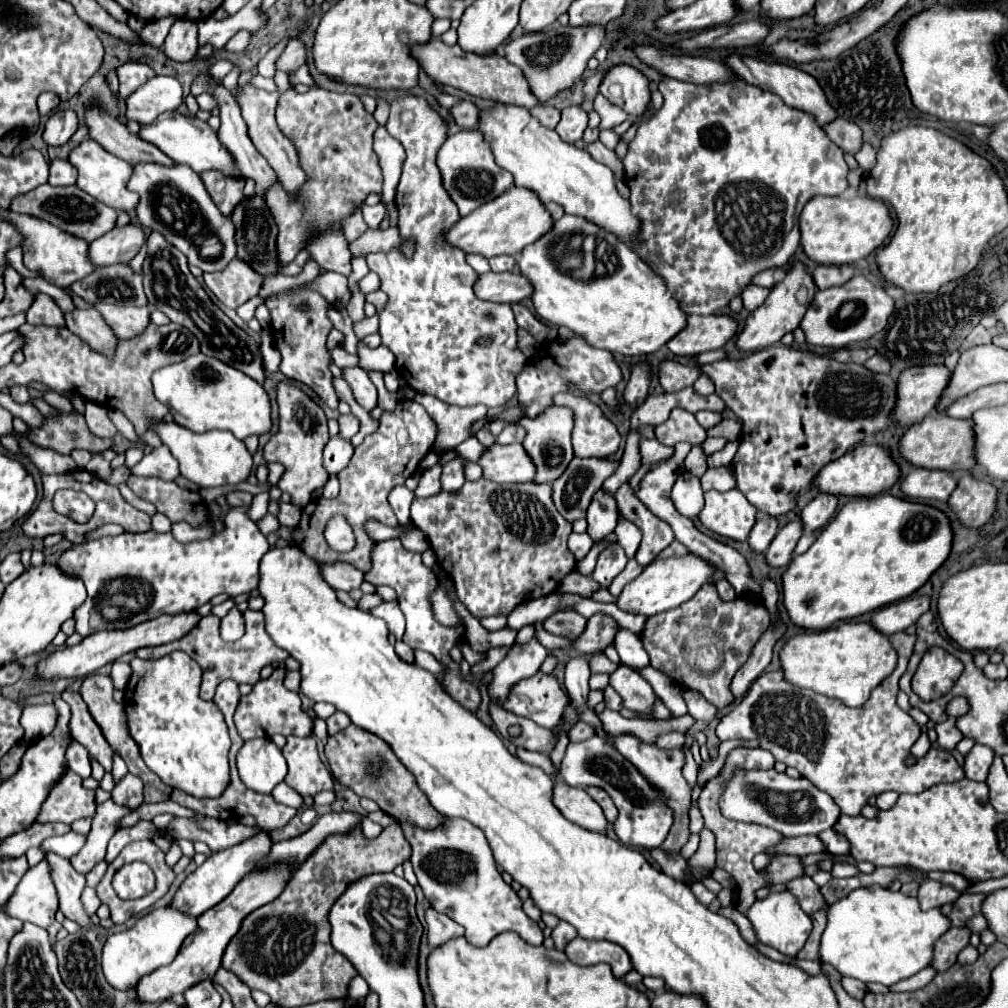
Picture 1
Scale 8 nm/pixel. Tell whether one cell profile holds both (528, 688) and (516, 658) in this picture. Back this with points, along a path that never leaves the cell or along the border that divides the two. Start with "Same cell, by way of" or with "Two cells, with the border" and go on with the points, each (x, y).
Two cells, with the border (500, 704), (500, 702), (507, 698), (513, 685), (516, 685), (523, 679), (535, 676), (535, 673), (540, 671)

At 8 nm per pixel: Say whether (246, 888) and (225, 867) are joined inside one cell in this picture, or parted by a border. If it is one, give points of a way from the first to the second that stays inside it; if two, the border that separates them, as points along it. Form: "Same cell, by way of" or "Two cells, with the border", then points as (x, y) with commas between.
Two cells, with the border (198, 918), (199, 915), (208, 911), (211, 907), (215, 907), (225, 897), (228, 897), (243, 877), (257, 870)

